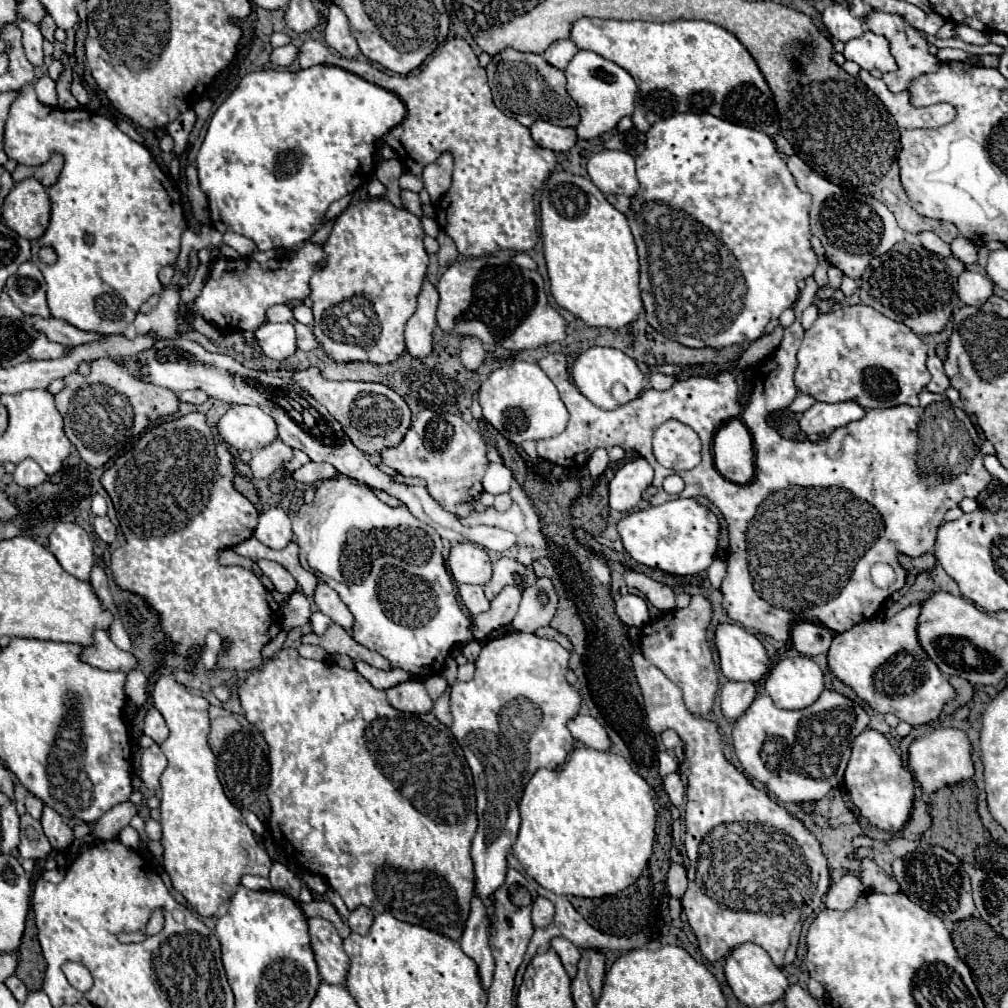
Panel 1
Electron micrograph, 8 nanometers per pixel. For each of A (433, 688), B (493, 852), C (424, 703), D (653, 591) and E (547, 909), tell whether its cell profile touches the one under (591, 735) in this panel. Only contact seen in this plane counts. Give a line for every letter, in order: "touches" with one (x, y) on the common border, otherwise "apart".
A: apart
B: touches (569, 730)
C: apart
D: apart
E: apart

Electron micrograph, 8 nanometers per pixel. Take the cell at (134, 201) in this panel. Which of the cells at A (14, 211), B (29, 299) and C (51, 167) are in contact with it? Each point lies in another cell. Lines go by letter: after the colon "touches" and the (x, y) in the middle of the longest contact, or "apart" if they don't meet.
A: touches (49, 217)
B: touches (45, 284)
C: touches (46, 162)

